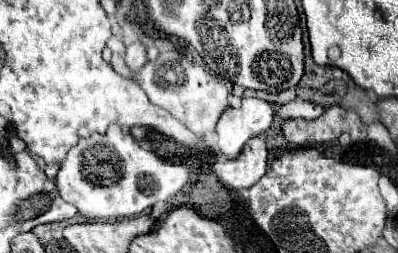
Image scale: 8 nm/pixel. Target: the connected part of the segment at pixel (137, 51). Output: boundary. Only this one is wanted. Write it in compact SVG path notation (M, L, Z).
M132 44L126 52L126 64L130 72L138 72L146 64L146 48L142 44Z

